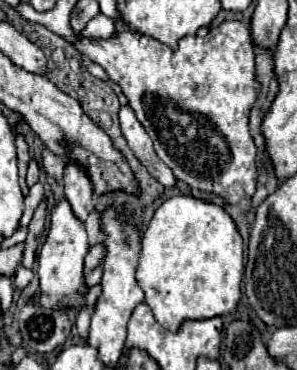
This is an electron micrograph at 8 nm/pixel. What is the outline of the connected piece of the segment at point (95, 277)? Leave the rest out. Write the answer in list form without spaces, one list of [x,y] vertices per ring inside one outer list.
[[[94,245],[90,247],[88,255],[86,255],[86,265],[84,265],[84,281],[86,287],[94,287],[100,283],[102,277],[102,245]]]

